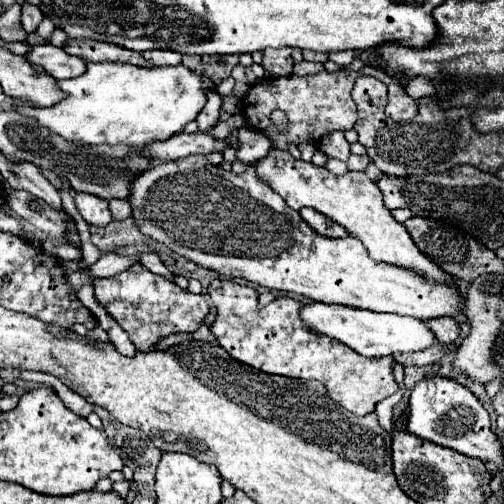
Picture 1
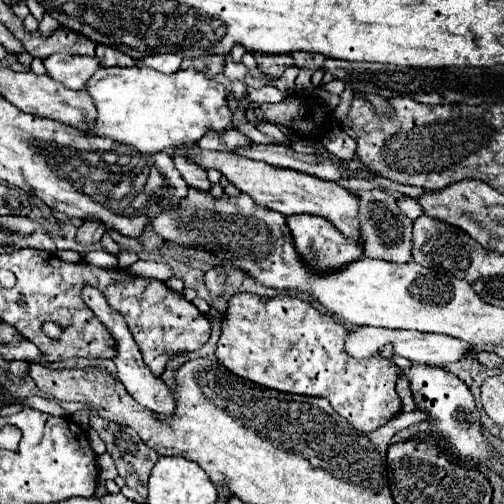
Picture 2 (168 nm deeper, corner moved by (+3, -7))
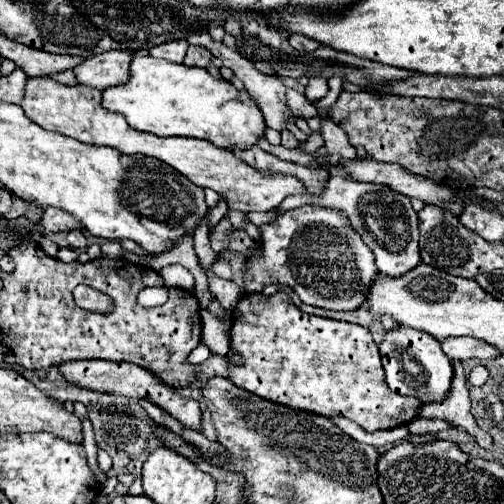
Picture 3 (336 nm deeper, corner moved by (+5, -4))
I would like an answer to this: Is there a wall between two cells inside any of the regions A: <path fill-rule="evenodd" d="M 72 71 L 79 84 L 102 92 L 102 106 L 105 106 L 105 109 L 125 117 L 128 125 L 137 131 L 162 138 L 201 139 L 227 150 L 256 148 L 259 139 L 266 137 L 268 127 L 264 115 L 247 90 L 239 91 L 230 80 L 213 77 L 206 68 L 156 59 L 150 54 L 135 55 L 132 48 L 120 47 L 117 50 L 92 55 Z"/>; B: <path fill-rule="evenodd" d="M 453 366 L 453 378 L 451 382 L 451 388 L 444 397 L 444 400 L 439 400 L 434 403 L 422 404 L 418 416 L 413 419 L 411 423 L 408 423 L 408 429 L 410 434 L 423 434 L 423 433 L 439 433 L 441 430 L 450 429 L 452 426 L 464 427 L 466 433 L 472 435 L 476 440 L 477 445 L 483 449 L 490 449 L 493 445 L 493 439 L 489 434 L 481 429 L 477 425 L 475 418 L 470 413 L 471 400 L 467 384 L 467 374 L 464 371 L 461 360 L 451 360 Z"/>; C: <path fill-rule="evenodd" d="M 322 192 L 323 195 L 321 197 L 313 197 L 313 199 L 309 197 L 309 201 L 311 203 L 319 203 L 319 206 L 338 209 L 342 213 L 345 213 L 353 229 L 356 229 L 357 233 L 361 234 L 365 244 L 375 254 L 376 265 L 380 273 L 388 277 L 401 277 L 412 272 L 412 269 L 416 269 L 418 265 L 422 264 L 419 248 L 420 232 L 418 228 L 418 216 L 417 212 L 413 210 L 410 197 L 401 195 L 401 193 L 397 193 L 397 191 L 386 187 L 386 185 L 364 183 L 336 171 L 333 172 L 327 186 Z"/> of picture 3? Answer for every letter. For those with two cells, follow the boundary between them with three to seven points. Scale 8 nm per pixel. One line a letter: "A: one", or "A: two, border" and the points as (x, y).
A: two, border (135, 55), (129, 65), (128, 80), (122, 84), (107, 87), (102, 92)
B: two, border (417, 416), (444, 418), (454, 425)
C: one

